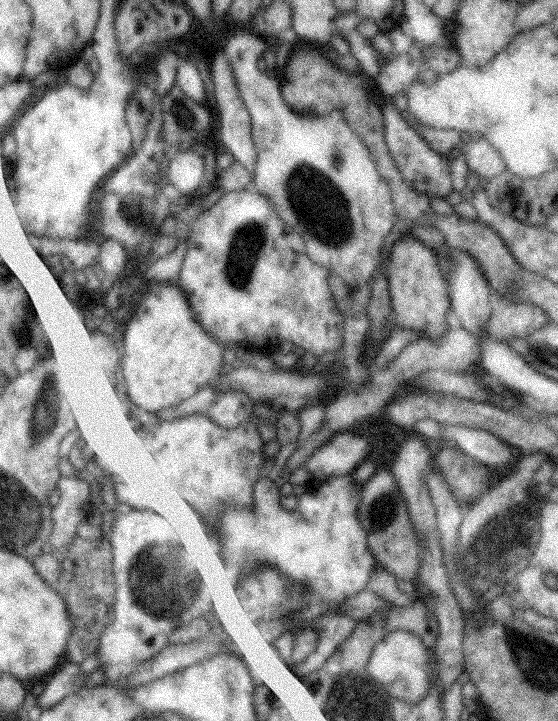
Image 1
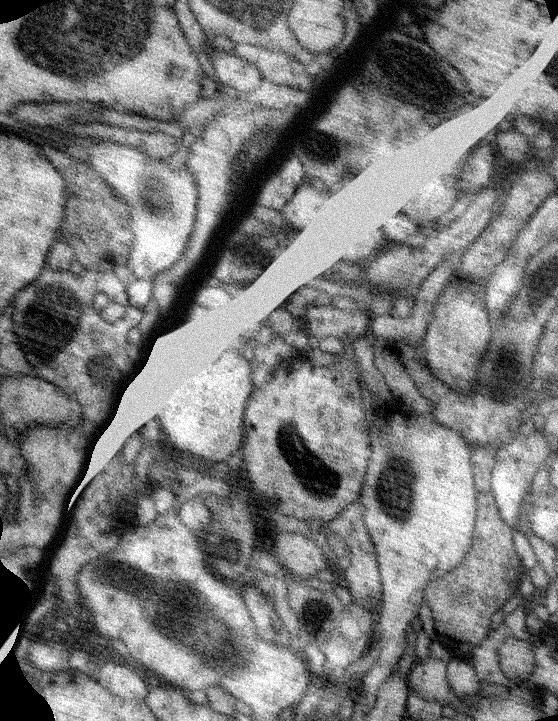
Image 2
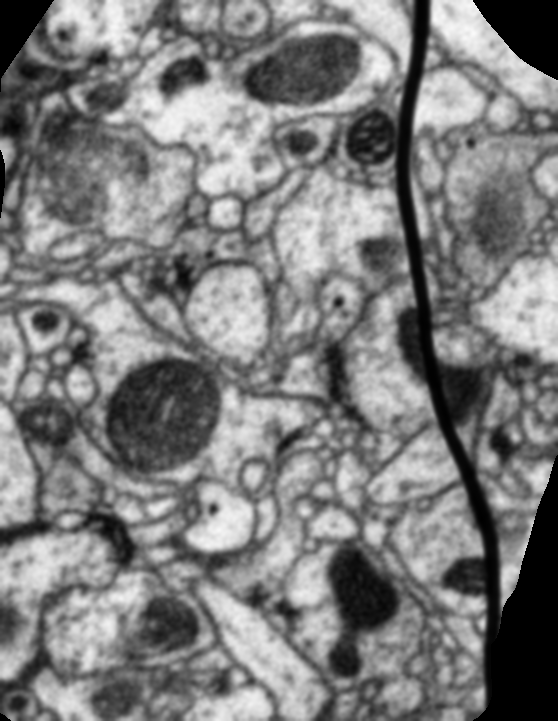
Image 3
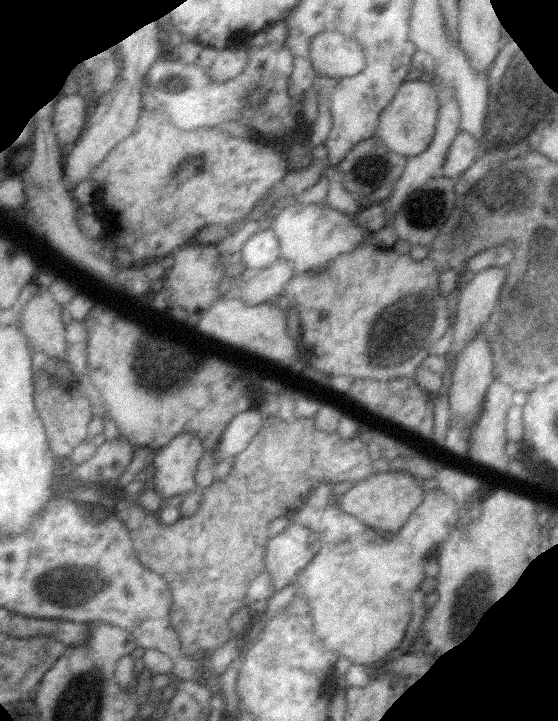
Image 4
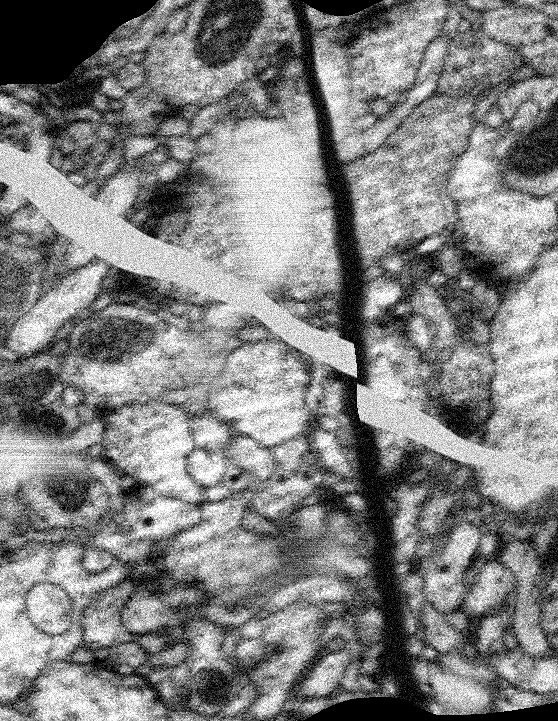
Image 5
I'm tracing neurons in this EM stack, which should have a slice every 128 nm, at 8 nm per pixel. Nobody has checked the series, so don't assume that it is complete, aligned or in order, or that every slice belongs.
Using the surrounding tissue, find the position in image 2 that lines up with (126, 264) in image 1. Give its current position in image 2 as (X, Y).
(201, 503)

